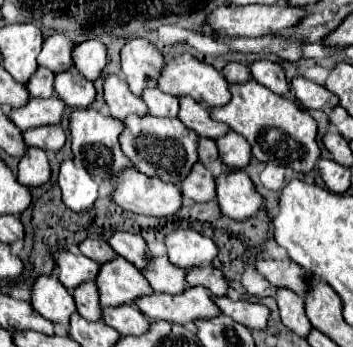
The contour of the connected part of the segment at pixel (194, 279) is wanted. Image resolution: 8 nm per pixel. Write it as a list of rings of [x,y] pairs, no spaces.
[[[213,266],[189,270],[187,284],[189,286],[203,286],[203,288],[211,290],[213,296],[227,296],[227,292],[229,292],[229,284],[227,284],[223,272],[219,268],[213,268]]]

